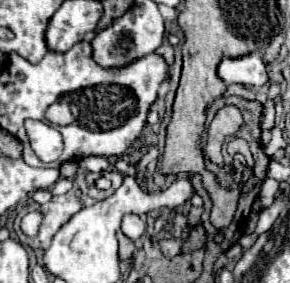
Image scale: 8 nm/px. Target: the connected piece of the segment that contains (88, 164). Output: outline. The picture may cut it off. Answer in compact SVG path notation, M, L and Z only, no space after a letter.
M84 157L80 161L80 167L84 167L86 171L94 171L94 173L100 173L108 167L108 161L104 157Z

